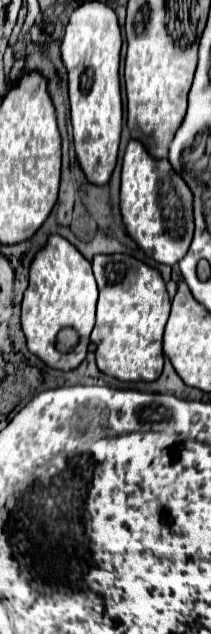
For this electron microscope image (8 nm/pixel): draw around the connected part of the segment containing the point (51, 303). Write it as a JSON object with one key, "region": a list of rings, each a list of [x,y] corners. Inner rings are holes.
{"region":[[[53,234],[47,238],[47,244],[35,254],[29,268],[29,286],[21,304],[21,326],[27,338],[29,350],[39,356],[47,366],[57,370],[77,368],[87,354],[89,334],[95,324],[95,304],[99,290],[91,272],[91,262],[63,236]],[[71,326],[79,332],[79,346],[75,348],[75,360],[67,354],[55,350],[55,336],[61,328]]]}

